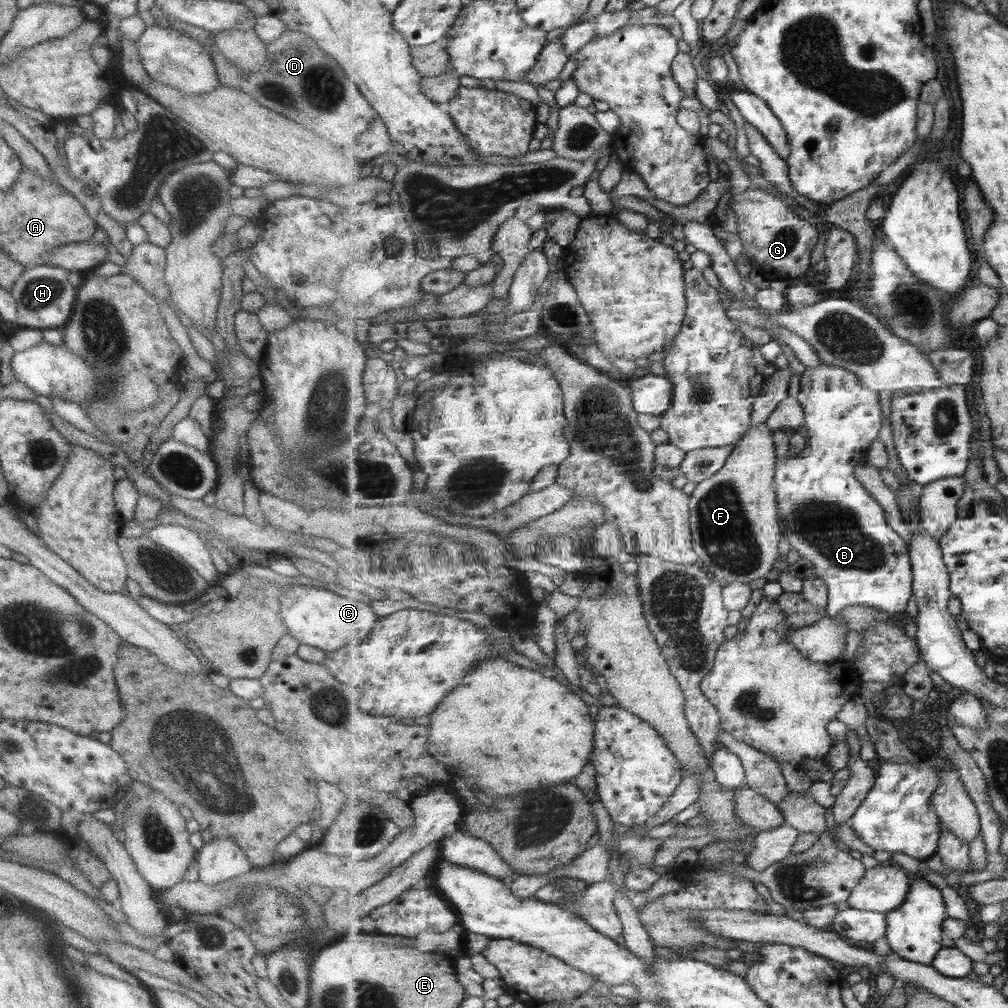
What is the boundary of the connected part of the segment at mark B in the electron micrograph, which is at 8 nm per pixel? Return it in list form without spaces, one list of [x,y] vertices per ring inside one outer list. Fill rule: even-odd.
[[[821,364],[813,368],[808,368],[801,375],[800,392],[796,396],[801,402],[803,410],[805,410],[805,428],[807,431],[807,445],[805,449],[799,453],[795,453],[792,449],[788,451],[788,457],[785,461],[777,462],[777,471],[775,471],[775,485],[777,491],[777,500],[779,502],[779,514],[783,518],[785,524],[785,538],[787,538],[793,550],[798,551],[798,556],[809,560],[814,565],[814,574],[821,576],[827,586],[829,586],[829,605],[827,615],[835,618],[841,612],[847,610],[848,606],[862,605],[863,607],[875,607],[883,609],[889,614],[895,614],[899,617],[906,616],[907,604],[914,595],[914,568],[911,562],[909,547],[905,544],[905,540],[897,535],[897,532],[887,524],[887,516],[883,506],[867,492],[867,488],[857,480],[855,476],[855,466],[859,466],[862,462],[867,462],[867,452],[871,448],[871,444],[877,440],[879,432],[883,430],[883,406],[881,406],[881,396],[879,392],[863,386],[859,377],[851,372],[850,369],[839,368],[838,365]]]

